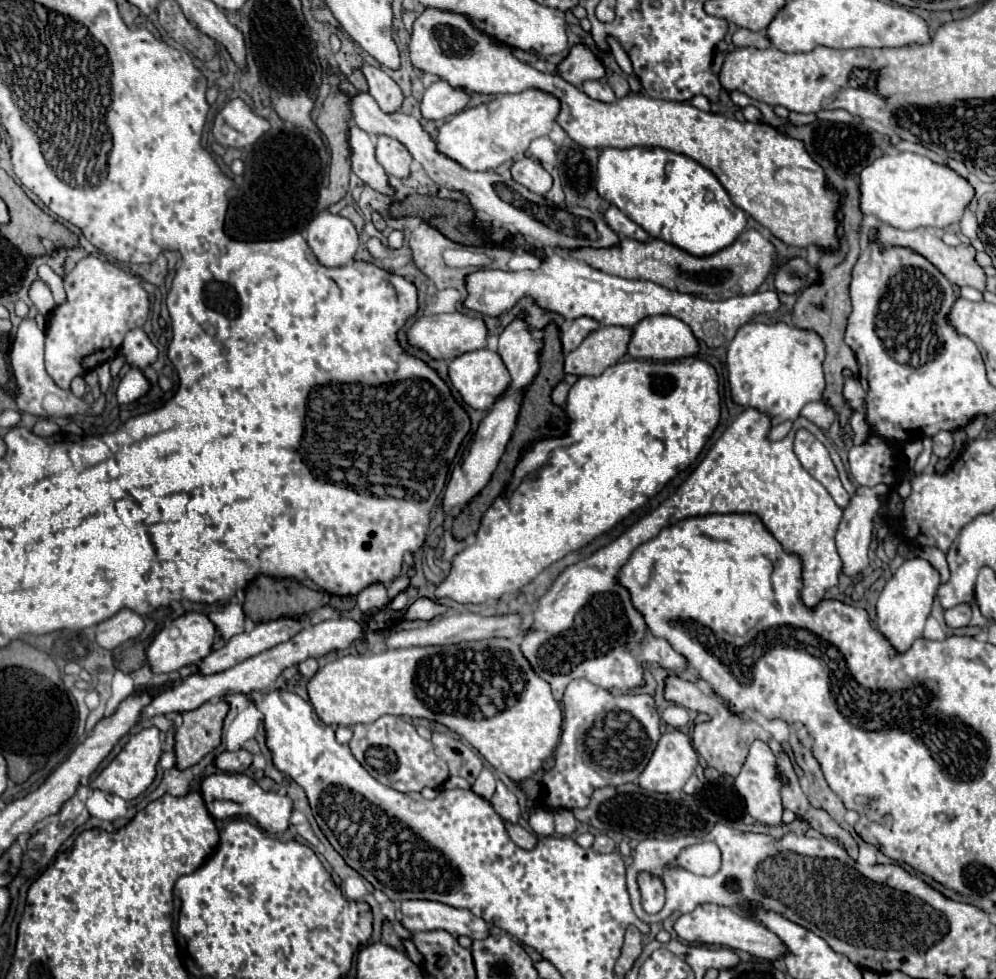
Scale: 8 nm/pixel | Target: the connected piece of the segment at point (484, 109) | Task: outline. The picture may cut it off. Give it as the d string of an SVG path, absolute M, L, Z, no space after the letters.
M528 89L516 95L498 95L488 103L464 109L444 121L438 133L438 151L470 171L490 171L524 153L530 141L548 135L560 113L560 101L546 91Z

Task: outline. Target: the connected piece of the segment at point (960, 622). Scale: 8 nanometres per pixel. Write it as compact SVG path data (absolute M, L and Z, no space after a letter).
M960 603L956 607L950 607L946 609L944 613L946 617L946 623L950 627L964 627L970 623L970 617L972 617L972 609L970 609L970 603Z

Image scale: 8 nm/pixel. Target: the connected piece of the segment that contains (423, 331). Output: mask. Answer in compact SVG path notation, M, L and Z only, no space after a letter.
M460 311L448 313L448 315L426 315L426 317L420 317L408 329L408 339L414 347L426 351L432 359L452 361L454 357L458 357L462 353L484 349L486 339L488 339L488 327L486 327L484 319L466 315L466 313L460 313Z

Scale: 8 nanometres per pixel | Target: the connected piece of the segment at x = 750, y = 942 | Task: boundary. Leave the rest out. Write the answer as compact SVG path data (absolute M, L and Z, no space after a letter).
M698 905L692 913L680 915L674 921L674 931L680 939L684 939L688 943L722 945L722 947L730 947L736 951L746 951L746 953L766 959L766 961L782 959L784 951L788 951L788 947L784 947L784 943L780 943L780 937L772 935L772 931L768 931L764 925L754 923L754 921L742 917L738 911L734 911L730 907L720 907L720 905Z

